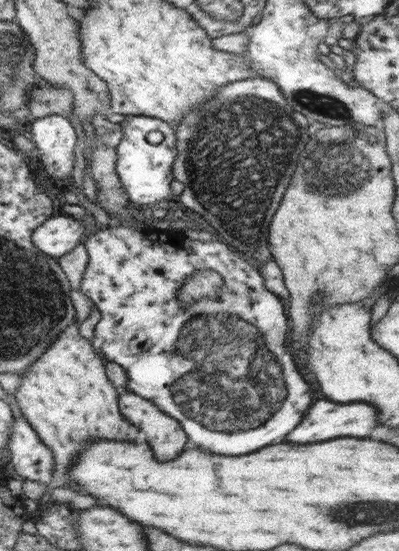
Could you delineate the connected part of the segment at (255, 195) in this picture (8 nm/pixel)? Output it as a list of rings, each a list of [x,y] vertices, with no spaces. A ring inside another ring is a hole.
[[[256,77],[233,81],[217,90],[216,95],[200,109],[187,113],[178,125],[170,125],[175,135],[177,151],[172,174],[174,180],[184,185],[184,190],[176,200],[185,210],[202,215],[204,221],[212,225],[220,235],[221,242],[229,245],[233,251],[252,263],[265,263],[273,259],[268,243],[268,225],[284,195],[290,175],[298,165],[298,157],[311,139],[308,136],[311,121],[292,110],[278,85],[269,79]]]

